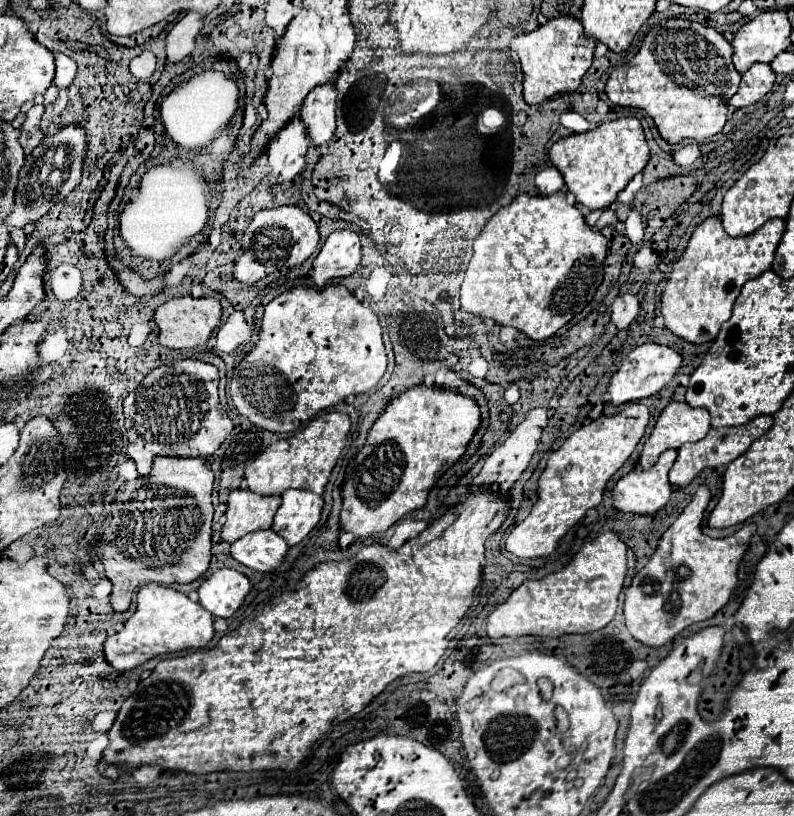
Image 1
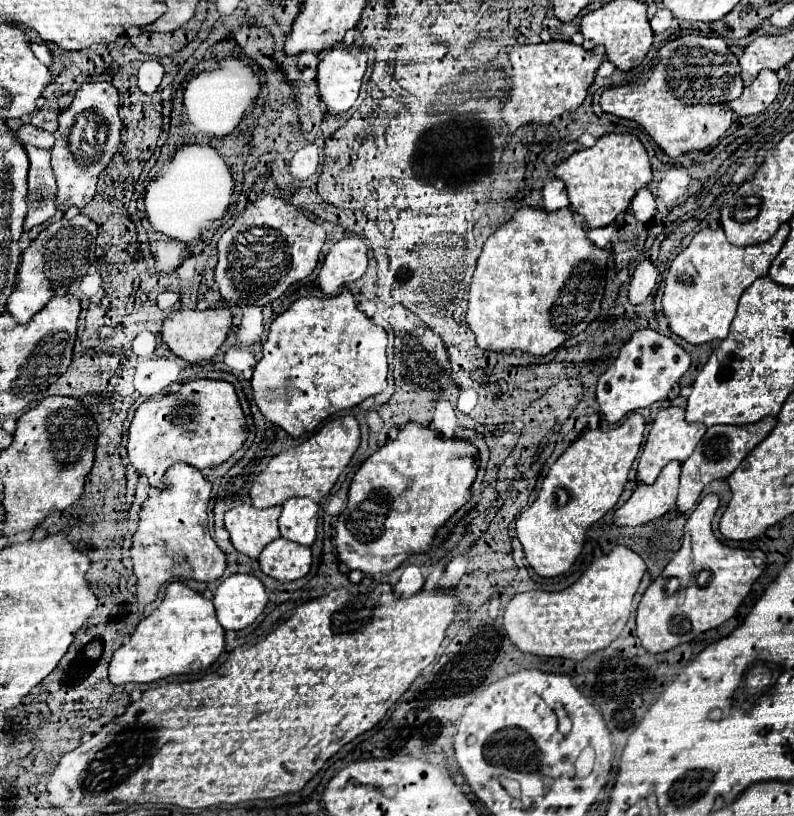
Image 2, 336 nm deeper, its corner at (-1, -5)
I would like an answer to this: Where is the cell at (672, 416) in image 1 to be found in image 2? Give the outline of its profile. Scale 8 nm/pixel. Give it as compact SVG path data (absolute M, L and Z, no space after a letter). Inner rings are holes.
M667 407L663 409L657 417L655 423L647 435L647 443L643 447L643 453L639 457L639 467L637 467L637 479L641 483L655 483L655 479L659 477L661 469L669 463L669 461L685 461L693 449L697 447L697 443L701 441L701 437L705 435L705 425L703 423L689 423L685 421L685 411L681 407Z

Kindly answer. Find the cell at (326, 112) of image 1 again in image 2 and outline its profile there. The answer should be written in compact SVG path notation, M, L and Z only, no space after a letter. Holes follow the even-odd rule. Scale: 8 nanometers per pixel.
M337 43L335 47L331 47L327 51L321 51L317 69L319 69L319 73L317 73L319 93L321 93L321 99L327 105L327 111L333 113L333 115L341 115L347 109L351 109L357 95L359 95L361 81L363 81L365 69L367 69L367 53L357 45L347 47L343 43Z

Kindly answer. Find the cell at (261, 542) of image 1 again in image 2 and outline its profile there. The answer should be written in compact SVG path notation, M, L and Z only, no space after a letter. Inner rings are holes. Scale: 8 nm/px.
M289 539L271 541L259 555L261 571L277 581L295 581L311 569L311 549Z

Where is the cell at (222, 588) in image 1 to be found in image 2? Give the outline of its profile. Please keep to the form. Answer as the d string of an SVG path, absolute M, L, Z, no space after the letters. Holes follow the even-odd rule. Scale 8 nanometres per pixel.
M243 573L223 579L213 597L219 623L233 631L249 627L263 613L267 601L265 585L257 577Z

